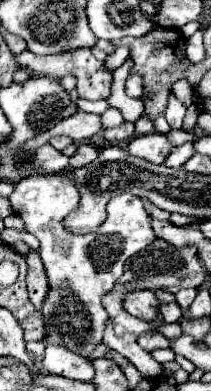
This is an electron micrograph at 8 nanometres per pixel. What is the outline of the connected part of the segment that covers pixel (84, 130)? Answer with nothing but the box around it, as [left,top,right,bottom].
[24,111,104,151]

